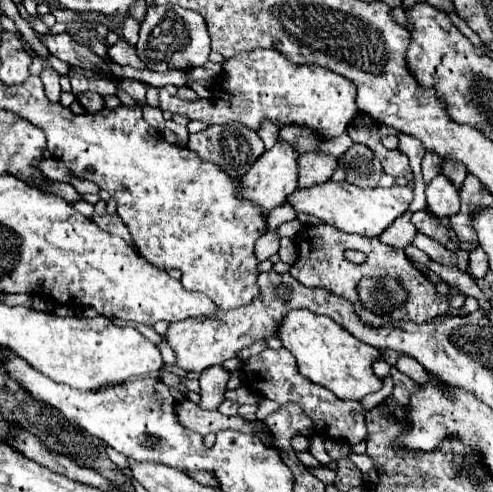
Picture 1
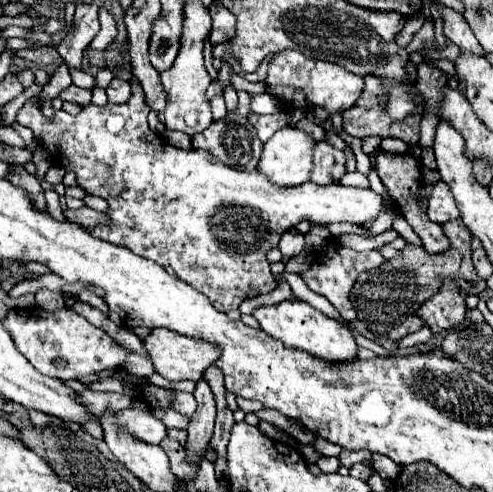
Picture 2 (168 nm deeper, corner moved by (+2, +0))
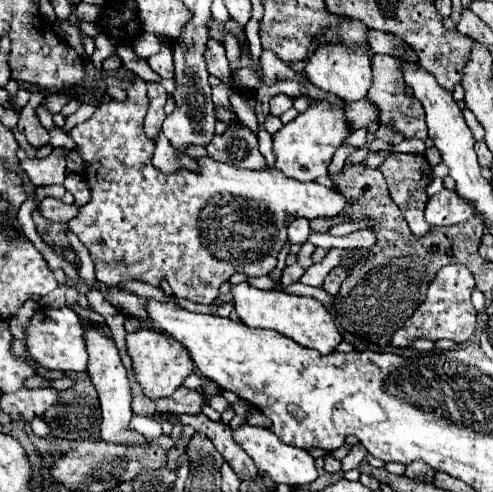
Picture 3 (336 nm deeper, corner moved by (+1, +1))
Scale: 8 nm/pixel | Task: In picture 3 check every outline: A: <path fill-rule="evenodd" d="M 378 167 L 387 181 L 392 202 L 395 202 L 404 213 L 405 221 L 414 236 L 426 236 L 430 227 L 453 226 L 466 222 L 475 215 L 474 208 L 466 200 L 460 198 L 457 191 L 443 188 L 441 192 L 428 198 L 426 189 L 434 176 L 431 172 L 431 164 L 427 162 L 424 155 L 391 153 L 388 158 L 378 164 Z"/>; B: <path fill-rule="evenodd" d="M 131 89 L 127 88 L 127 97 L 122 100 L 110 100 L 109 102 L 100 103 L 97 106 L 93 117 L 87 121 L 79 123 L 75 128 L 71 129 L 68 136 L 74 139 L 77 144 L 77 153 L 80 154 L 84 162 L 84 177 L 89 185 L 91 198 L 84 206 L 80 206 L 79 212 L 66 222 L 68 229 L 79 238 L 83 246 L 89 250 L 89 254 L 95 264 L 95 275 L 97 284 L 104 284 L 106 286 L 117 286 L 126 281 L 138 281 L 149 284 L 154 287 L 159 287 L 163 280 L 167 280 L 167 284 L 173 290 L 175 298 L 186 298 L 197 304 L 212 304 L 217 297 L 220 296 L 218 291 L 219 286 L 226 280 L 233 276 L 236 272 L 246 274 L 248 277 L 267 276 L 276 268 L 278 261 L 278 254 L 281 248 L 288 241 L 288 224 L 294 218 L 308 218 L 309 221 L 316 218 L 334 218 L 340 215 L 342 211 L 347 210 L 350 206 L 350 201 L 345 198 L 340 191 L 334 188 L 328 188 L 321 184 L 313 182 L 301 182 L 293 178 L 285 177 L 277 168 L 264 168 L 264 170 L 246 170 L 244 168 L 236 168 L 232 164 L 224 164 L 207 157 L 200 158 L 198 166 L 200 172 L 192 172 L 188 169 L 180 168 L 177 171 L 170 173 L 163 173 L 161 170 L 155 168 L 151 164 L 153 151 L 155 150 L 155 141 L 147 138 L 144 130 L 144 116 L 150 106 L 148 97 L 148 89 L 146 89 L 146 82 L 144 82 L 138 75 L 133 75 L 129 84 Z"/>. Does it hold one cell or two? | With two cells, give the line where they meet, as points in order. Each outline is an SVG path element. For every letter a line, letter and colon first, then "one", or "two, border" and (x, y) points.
A: two, border (428, 198), (424, 205), (423, 217), (430, 226)
B: one

